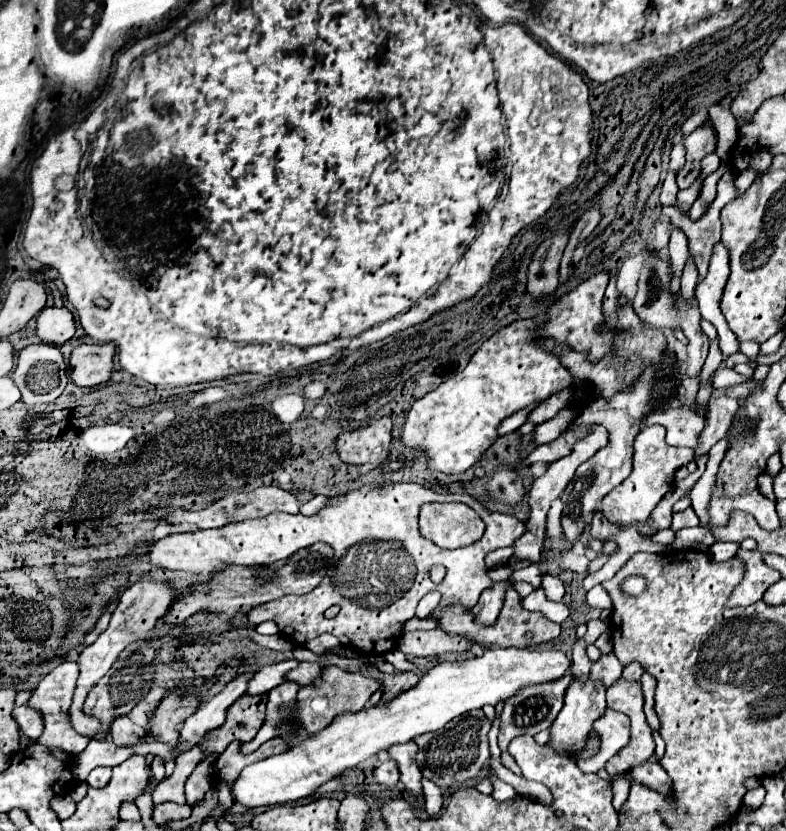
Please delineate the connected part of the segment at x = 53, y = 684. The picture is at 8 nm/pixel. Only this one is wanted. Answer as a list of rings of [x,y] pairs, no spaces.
[[[64,659],[60,661],[50,673],[46,673],[38,687],[34,689],[34,695],[30,697],[30,705],[38,707],[42,713],[44,713],[44,733],[40,735],[38,743],[50,743],[50,745],[60,745],[62,749],[66,749],[68,753],[76,755],[80,753],[86,743],[88,743],[88,737],[86,735],[80,735],[76,733],[70,723],[68,723],[68,709],[70,709],[70,703],[72,703],[72,693],[74,693],[74,687],[76,687],[76,677],[78,677],[78,663],[76,659]]]

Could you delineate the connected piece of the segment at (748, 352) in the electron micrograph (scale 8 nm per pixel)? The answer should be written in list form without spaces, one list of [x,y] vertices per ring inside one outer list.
[[[742,343],[740,345],[740,353],[744,353],[750,361],[748,361],[748,365],[752,367],[752,369],[756,369],[758,367],[758,363],[756,363],[756,357],[760,355],[760,345],[758,343]]]

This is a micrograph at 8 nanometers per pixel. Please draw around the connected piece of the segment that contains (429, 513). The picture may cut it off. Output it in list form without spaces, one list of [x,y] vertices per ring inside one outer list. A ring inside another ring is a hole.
[[[426,503],[420,509],[420,535],[444,549],[472,545],[482,533],[484,521],[464,503]]]

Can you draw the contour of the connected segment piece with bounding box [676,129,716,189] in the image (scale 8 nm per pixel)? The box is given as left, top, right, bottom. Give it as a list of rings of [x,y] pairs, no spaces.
[[[696,129],[694,133],[686,135],[682,139],[682,145],[686,149],[686,165],[680,171],[680,175],[676,177],[676,183],[680,189],[690,187],[690,183],[696,179],[696,175],[700,173],[700,161],[704,155],[714,153],[716,149],[716,139],[712,135],[712,131],[704,131],[704,129]]]

